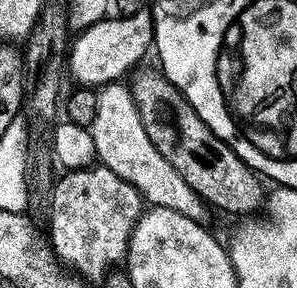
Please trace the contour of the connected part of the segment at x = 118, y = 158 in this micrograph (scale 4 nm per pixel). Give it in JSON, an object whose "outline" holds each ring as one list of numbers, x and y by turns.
{"outline":[[122,82,107,84,97,95,96,118,90,131,96,144,99,163,112,170,117,177,128,181,141,193,147,205,174,210,198,223,205,221,207,205,152,144,129,87]]}

